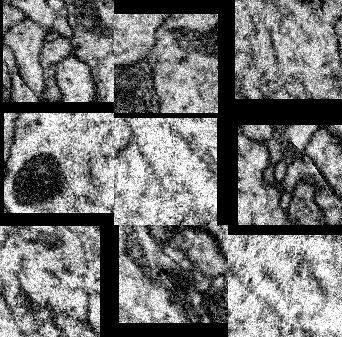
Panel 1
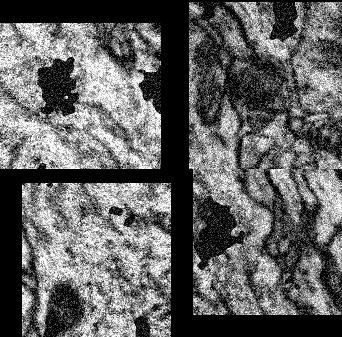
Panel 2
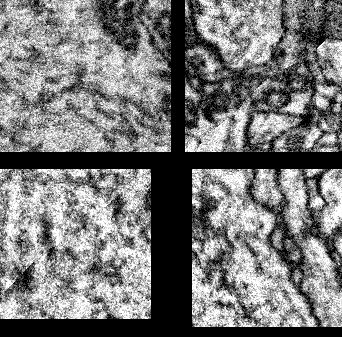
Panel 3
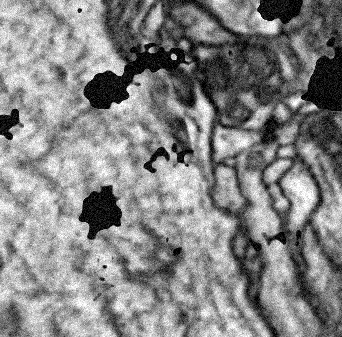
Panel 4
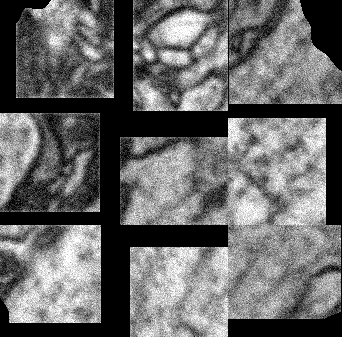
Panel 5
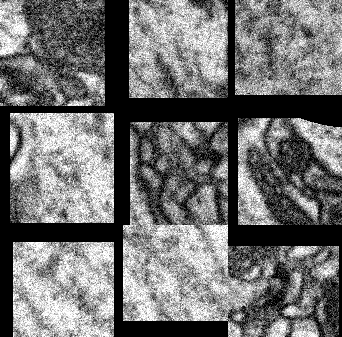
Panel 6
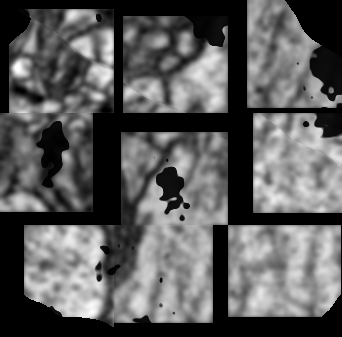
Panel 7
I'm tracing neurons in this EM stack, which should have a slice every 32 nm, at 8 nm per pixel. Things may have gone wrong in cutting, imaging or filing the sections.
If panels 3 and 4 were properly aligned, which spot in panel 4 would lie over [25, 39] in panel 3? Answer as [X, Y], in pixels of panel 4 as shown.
[50, 57]

